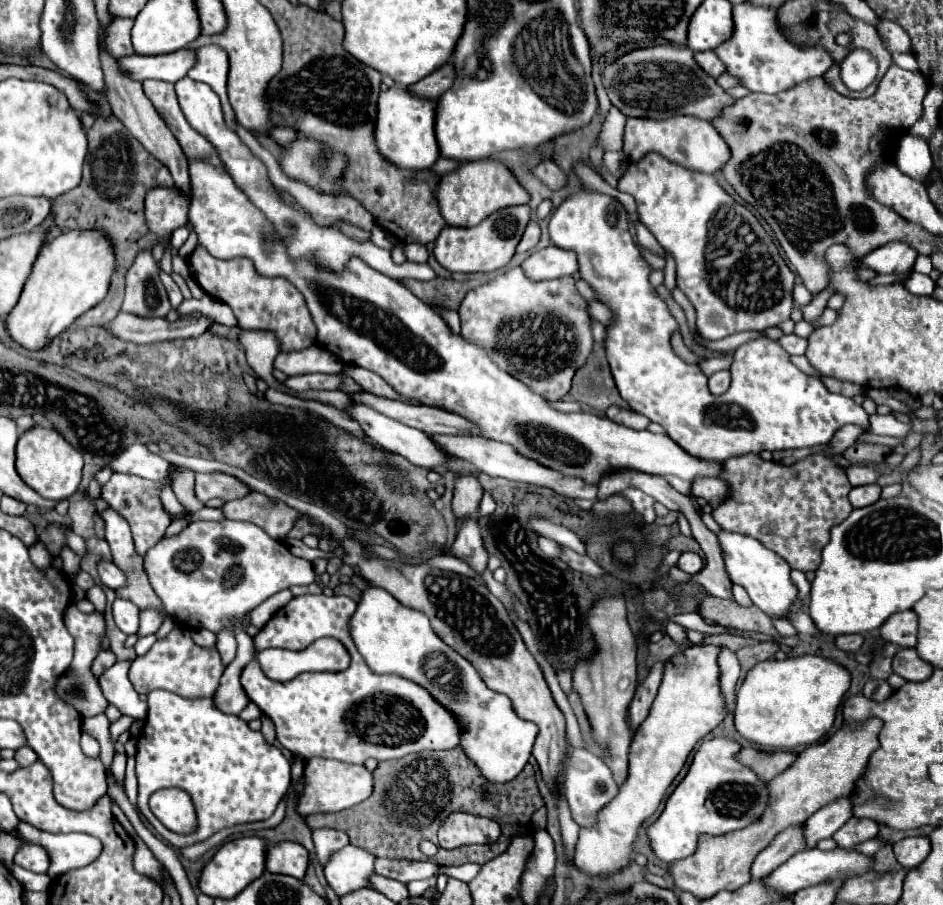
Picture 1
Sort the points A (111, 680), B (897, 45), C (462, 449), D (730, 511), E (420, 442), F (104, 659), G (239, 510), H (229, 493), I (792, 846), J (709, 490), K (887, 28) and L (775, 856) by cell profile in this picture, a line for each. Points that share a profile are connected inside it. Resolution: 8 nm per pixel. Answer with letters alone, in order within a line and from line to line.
A
B K
C
D
E
F
G
H
I L
J

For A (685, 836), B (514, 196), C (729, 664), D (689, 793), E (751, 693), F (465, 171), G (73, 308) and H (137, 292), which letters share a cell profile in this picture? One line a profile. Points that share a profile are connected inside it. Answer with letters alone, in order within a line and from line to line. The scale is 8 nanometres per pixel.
A D
B F
C
E
G
H

